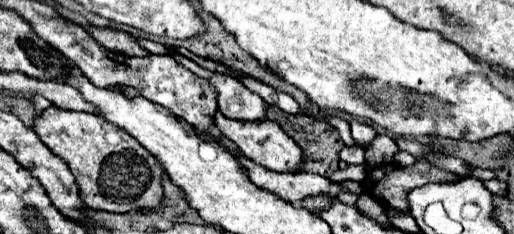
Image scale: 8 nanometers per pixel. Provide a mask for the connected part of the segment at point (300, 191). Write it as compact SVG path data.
M236 156L238 164L246 170L246 174L264 190L274 192L276 196L280 196L282 200L294 204L300 202L308 196L316 196L316 194L330 194L336 196L342 188L352 190L354 194L362 194L364 188L360 182L342 182L342 184L334 184L328 178L322 178L318 174L308 174L308 172L298 172L298 174L280 174L280 172L272 172L252 160L248 160L246 156Z

